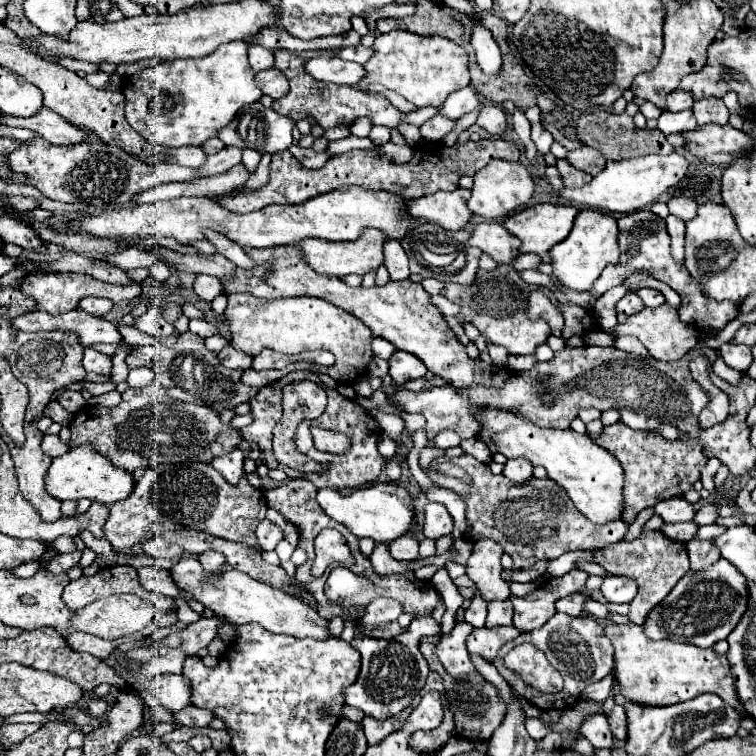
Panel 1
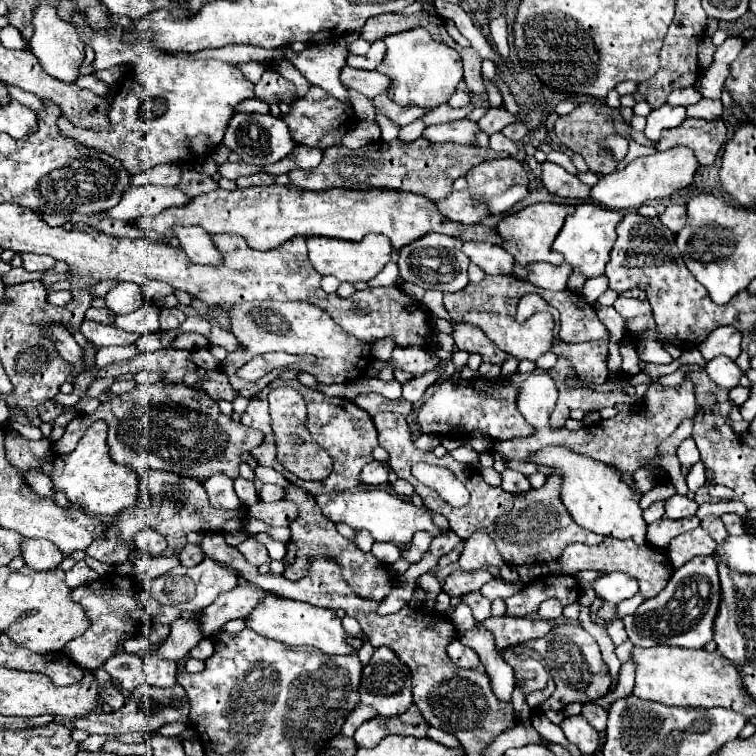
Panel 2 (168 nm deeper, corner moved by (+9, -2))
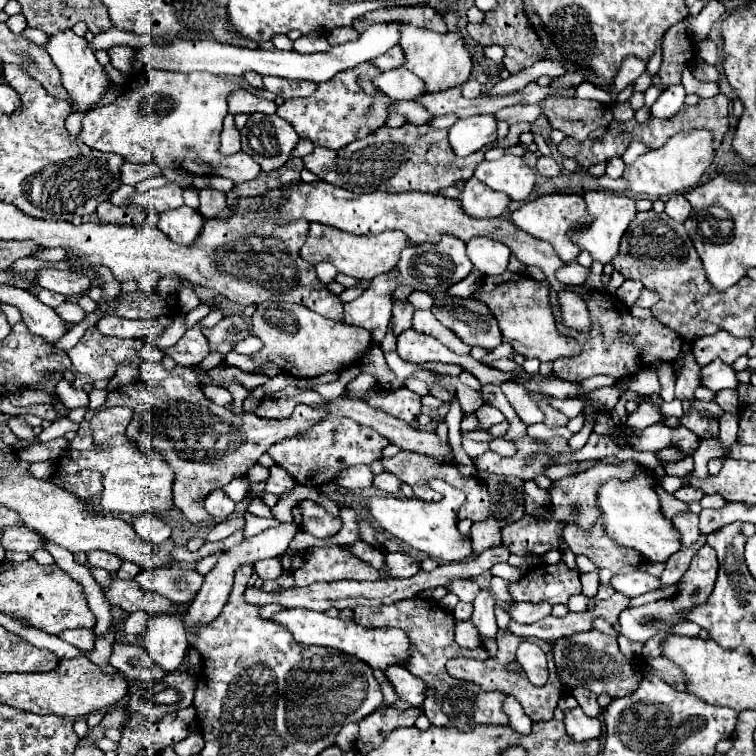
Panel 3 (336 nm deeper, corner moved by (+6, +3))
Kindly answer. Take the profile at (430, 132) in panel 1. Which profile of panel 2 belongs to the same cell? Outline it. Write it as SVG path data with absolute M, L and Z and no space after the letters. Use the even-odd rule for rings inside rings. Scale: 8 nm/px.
M471 119L453 121L447 125L431 125L425 129L423 137L435 143L461 143L471 147L489 147L489 137L477 129L477 123Z

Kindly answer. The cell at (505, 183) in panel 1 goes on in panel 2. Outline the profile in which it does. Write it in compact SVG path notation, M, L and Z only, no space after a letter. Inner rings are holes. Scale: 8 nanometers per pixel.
M515 157L483 161L473 167L465 179L469 191L489 203L493 215L509 211L517 201L527 197L529 179Z

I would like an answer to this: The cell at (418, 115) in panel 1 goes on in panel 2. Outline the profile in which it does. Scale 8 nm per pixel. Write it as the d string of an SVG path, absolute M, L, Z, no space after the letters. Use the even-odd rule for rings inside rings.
M469 103L467 107L463 107L463 109L453 109L453 107L449 107L449 105L441 105L441 107L435 107L433 113L427 113L427 115L423 117L423 121L425 121L427 125L449 123L449 121L457 121L457 119L467 117L471 111L473 111L473 109L471 109L471 103Z

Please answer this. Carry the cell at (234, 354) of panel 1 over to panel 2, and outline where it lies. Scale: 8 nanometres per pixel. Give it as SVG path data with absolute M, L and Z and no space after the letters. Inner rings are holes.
M195 349L195 351L191 351L191 361L197 367L205 369L205 371L213 371L213 369L219 367L219 361L209 353L209 349Z

